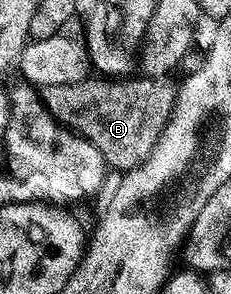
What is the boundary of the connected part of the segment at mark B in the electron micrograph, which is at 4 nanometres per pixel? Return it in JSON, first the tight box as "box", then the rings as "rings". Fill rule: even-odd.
{"box":[41,79,161,171],"rings":[[[84,79],[77,83],[46,86],[41,93],[43,104],[68,129],[74,131],[78,136],[84,137],[93,147],[97,147],[97,151],[101,151],[101,155],[112,170],[126,171],[137,168],[150,155],[151,148],[155,146],[159,138],[161,117],[159,121],[158,91],[142,89],[135,81],[123,81],[127,79],[91,80]]]}

